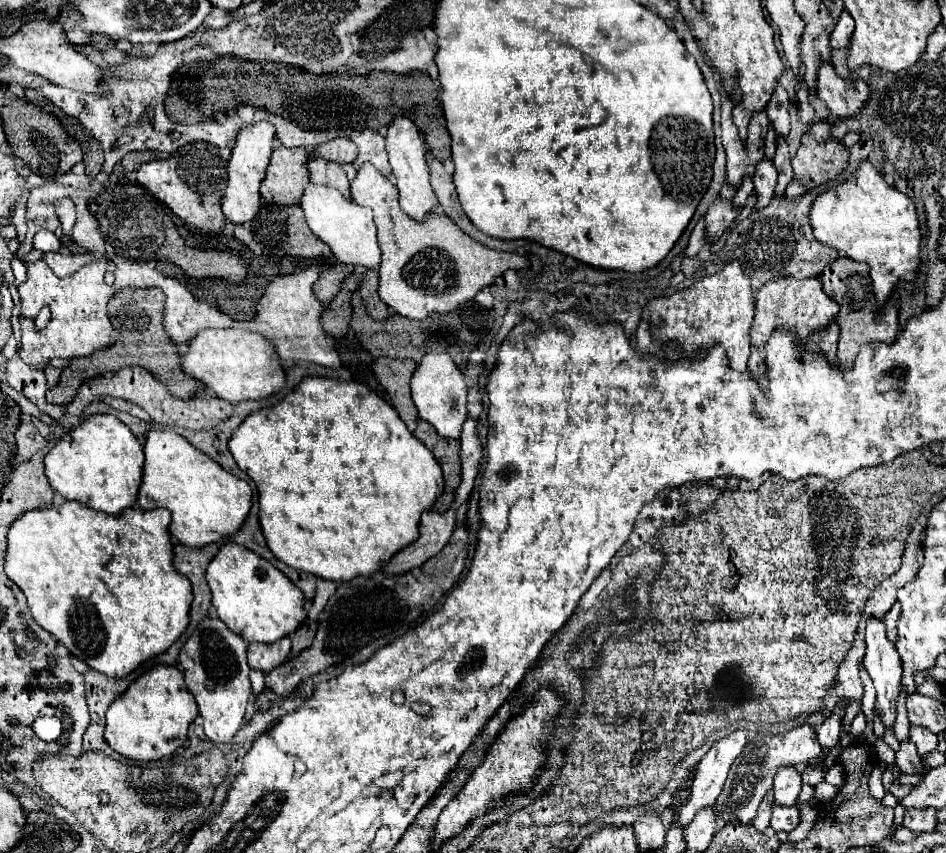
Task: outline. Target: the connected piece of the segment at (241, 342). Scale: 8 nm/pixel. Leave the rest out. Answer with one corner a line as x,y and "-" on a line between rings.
236,328
200,330
188,342
188,352
182,354
182,370
230,404
266,398
284,386
284,368
274,346
264,336

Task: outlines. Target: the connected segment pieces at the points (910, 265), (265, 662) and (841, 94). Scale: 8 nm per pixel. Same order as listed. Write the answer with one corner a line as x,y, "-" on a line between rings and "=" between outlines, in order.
860,160
858,170
842,184
820,192
810,208
810,226
814,238
838,250
840,256
870,264
874,296
884,304
890,292
904,280
912,288
920,264
920,238
916,206
898,188
888,186
882,174
866,160
=
284,636
278,642
272,644
248,644
248,664
250,668
258,668
262,672
270,672
270,668
276,668
278,664
286,662
290,656
290,638
=
822,62
816,78
816,96
826,104
832,116
854,116
866,106
868,84
864,82
860,92
850,78
838,76
830,62

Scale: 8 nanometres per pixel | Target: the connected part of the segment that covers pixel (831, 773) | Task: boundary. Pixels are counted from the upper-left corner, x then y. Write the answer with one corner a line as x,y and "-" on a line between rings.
821,763
821,770
823,770
825,774
825,780
829,784
835,786
835,787
840,787
842,784
844,784
844,770
843,768
835,764
831,768
828,769
828,767
824,764

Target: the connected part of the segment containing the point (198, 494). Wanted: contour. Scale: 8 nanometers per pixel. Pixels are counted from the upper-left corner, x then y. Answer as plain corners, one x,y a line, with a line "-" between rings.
150,430
144,442
144,470
136,504
142,510
168,508
172,512
170,534
180,544
200,548
240,528
252,506
252,488
194,448
184,436
172,430

